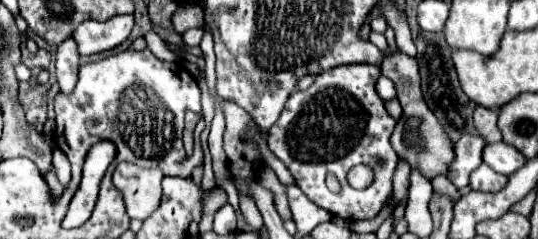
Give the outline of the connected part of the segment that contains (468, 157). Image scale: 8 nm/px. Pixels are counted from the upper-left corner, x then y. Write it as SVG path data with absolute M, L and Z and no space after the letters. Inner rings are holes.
M463 134L455 144L455 162L449 166L447 176L457 188L465 188L469 184L469 174L483 162L481 154L485 144L485 138L475 134Z

